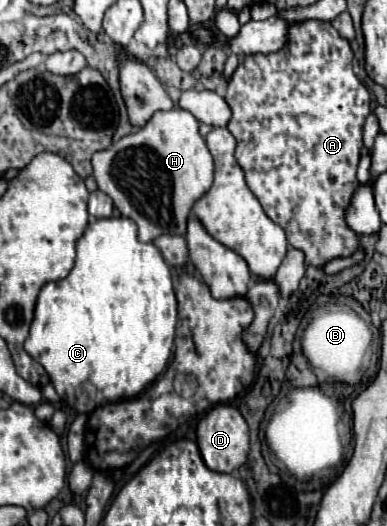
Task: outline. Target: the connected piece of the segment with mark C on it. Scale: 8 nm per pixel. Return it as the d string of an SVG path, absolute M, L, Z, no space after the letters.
M128 217L94 219L76 241L76 263L70 275L42 287L24 349L48 371L58 395L78 411L78 407L90 401L84 397L84 387L90 385L96 387L96 397L106 401L130 399L144 391L168 365L176 321L178 309L172 275L156 245L140 243L138 227Z

